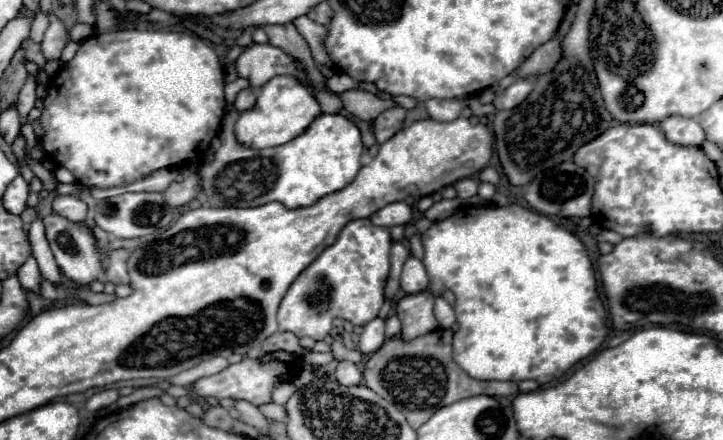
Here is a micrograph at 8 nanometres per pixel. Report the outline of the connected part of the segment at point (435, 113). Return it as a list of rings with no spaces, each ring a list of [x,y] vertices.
[[[430,99],[426,101],[426,109],[434,121],[454,121],[462,111],[462,101],[456,99]]]

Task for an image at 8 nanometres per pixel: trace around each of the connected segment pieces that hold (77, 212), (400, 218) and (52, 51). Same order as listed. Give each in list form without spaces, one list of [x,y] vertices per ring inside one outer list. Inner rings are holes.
[[[56,195],[52,209],[70,221],[86,221],[88,215],[88,205],[78,195]]]
[[[404,201],[390,203],[376,213],[372,213],[372,223],[374,225],[384,225],[384,227],[394,227],[394,225],[408,225],[412,221],[412,207]]]
[[[50,15],[50,27],[46,29],[44,41],[42,41],[42,53],[46,61],[60,59],[66,43],[68,43],[68,31],[64,29],[64,23],[56,15]]]

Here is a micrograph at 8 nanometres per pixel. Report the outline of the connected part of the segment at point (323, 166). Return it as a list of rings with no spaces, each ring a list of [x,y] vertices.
[[[236,111],[224,115],[220,129],[222,147],[214,153],[210,163],[198,167],[206,203],[210,207],[218,207],[218,195],[226,207],[258,207],[270,201],[280,201],[290,209],[308,207],[320,201],[320,197],[350,185],[362,167],[362,133],[358,125],[342,113],[320,113],[302,135],[270,149],[248,149],[240,145],[234,137],[236,117]]]

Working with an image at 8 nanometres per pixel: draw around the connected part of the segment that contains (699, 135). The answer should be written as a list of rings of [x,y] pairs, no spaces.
[[[668,117],[660,123],[664,135],[668,141],[678,143],[678,145],[696,145],[700,147],[706,137],[704,137],[704,129],[698,123],[698,119],[686,119],[686,117]]]

